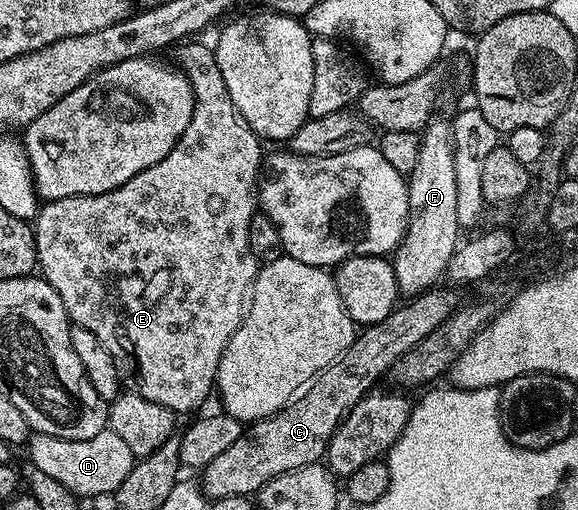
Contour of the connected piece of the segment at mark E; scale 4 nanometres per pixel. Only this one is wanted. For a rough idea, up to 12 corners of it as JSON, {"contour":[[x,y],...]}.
{"contour":[[199,42],[185,134],[44,203],[43,279],[134,391],[216,387],[261,263],[261,137]]}

